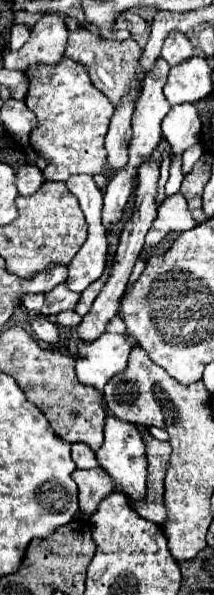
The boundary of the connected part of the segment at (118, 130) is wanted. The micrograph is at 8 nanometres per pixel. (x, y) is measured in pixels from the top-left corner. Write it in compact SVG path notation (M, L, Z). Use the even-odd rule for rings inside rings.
M124 96L112 116L110 130L106 134L106 150L108 150L108 166L110 166L108 178L112 178L114 172L124 168L128 162L128 142L130 142L130 134L132 134L132 126L130 126L132 112L134 112L132 96Z

